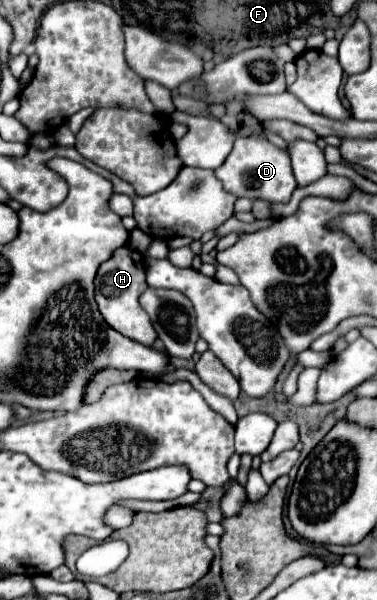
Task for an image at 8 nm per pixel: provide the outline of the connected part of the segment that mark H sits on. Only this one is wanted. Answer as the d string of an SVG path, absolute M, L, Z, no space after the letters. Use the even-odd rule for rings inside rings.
M128 246L114 250L112 258L106 260L104 264L100 264L94 284L96 284L96 302L98 302L100 314L114 330L118 330L120 334L124 334L140 344L152 344L156 340L156 330L152 328L148 314L138 304L138 296L146 288L144 258L138 252L132 254L132 250Z

